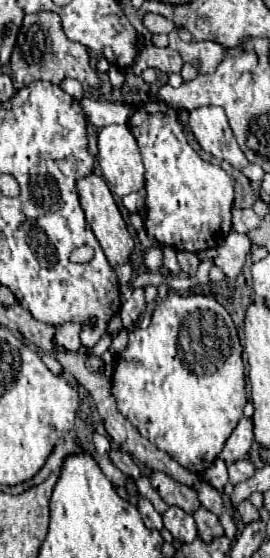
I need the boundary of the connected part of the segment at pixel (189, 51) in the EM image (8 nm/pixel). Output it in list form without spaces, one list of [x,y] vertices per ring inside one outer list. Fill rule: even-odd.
[[[175,31],[169,33],[169,47],[179,51],[179,55],[183,57],[185,63],[193,65],[199,73],[213,73],[219,65],[219,61],[223,59],[225,49],[219,43],[213,41],[181,41],[179,35]]]

